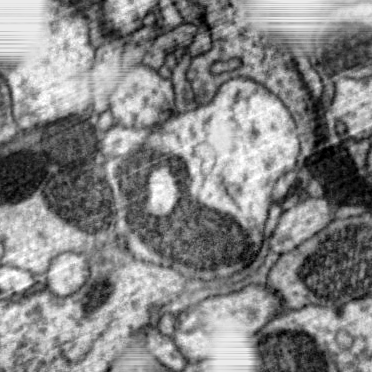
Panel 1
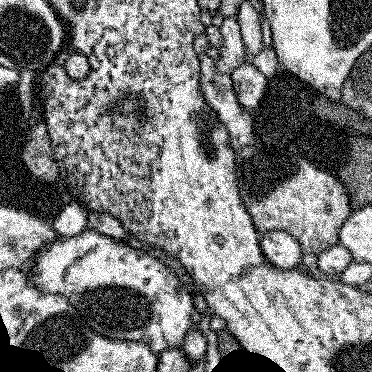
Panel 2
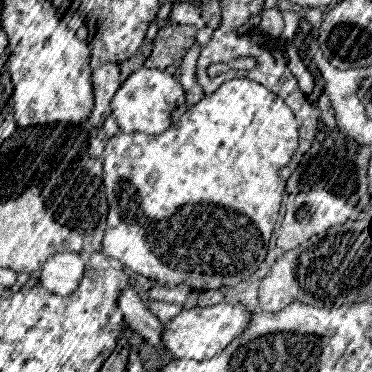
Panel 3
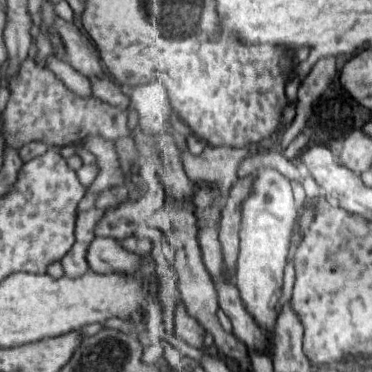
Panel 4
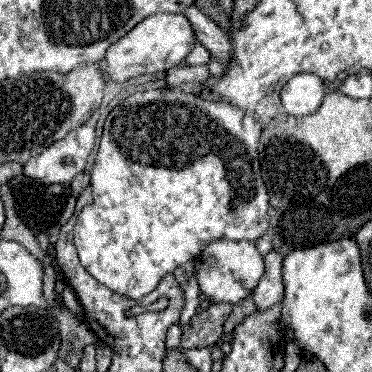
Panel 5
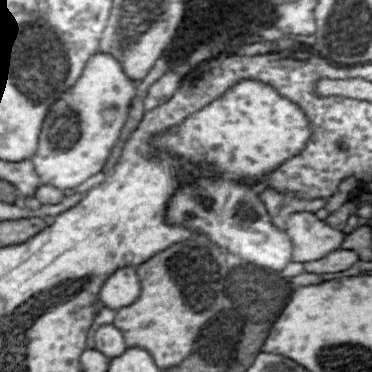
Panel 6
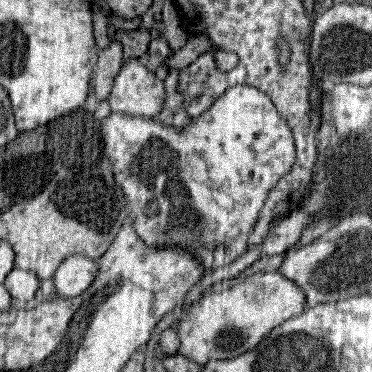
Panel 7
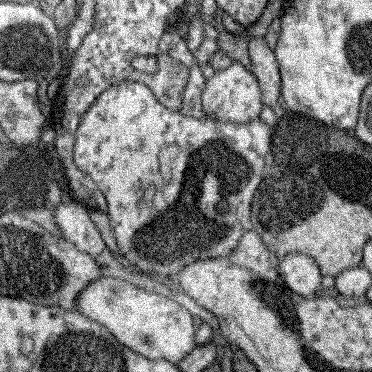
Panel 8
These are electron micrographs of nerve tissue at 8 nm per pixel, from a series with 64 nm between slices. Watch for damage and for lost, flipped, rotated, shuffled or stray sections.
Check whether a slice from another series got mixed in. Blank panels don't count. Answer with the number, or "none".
4

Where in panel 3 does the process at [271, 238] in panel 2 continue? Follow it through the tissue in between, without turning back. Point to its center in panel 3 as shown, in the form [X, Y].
[61, 273]

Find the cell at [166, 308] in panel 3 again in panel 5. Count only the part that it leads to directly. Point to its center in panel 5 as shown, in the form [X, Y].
[200, 55]

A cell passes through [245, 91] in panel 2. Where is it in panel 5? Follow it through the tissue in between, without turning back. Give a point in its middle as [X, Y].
[173, 170]

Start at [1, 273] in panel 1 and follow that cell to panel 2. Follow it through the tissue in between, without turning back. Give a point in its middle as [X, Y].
[337, 259]

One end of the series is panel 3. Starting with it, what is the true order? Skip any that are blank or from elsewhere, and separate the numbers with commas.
3, 5, 1, 8, 7, 6, 2

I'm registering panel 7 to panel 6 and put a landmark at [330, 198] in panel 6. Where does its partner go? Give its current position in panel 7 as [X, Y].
[173, 69]

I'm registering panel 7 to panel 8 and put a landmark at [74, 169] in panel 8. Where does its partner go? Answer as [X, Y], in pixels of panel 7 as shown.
[297, 169]

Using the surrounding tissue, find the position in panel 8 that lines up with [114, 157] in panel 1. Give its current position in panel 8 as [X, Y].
[257, 157]

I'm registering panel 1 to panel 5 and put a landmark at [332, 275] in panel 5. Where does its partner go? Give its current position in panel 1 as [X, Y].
[42, 91]

